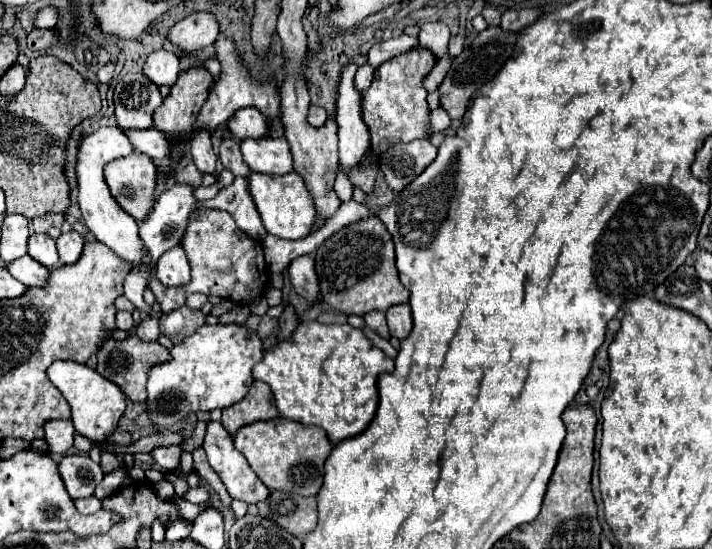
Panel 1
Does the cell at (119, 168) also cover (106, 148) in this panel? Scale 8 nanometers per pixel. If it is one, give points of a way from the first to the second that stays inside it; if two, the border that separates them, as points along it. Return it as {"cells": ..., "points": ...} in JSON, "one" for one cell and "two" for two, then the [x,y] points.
{"cells":"two","points":[[133,152],[125,157],[110,161],[104,167],[104,177],[115,202],[118,202],[118,205],[139,223]]}

